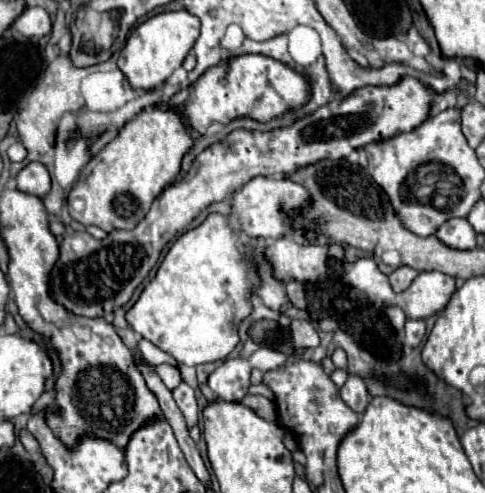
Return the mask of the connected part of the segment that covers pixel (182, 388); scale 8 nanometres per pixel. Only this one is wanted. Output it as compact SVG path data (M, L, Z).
M182 382L172 394L174 394L174 400L176 400L178 408L182 410L184 418L186 418L188 428L192 428L196 424L196 412L198 412L198 404L196 404L194 390L186 382Z

